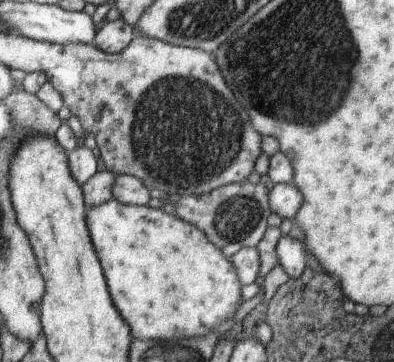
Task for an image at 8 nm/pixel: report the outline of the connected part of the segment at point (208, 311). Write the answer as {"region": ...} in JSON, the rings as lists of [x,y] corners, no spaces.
{"region":[[[115,199],[87,207],[87,226],[95,248],[110,296],[122,318],[130,324],[132,336],[138,340],[172,340],[202,336],[210,331],[217,331],[226,320],[230,320],[241,298],[241,282],[236,267],[197,226],[168,214],[162,209],[149,205],[127,205]]]}

